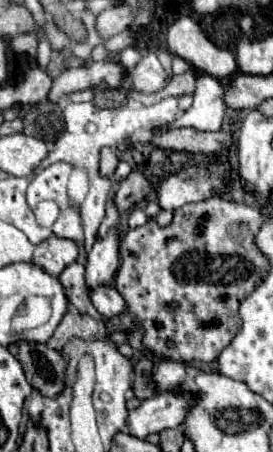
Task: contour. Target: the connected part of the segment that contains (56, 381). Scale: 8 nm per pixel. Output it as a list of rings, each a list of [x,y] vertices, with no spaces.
[[[17,343],[19,363],[23,365],[25,377],[33,389],[43,397],[57,397],[65,387],[67,361],[55,349],[41,343]]]

